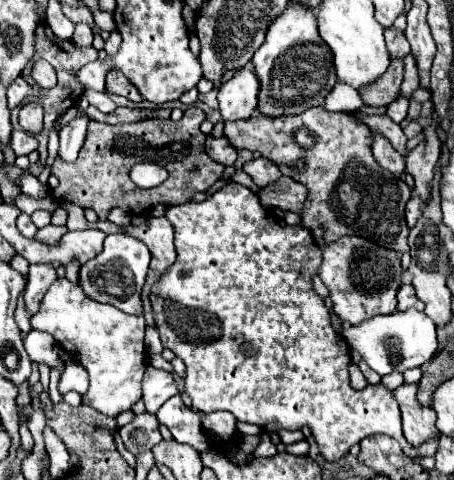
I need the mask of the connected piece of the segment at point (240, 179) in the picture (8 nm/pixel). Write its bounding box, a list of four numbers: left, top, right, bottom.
[230,168,260,193]

